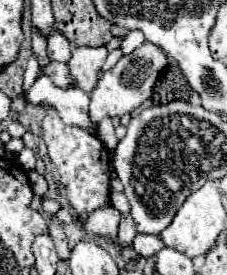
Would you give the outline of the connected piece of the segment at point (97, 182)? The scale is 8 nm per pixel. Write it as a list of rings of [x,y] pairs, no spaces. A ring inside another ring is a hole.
[[[54,108],[46,110],[42,136],[48,146],[50,160],[56,166],[54,178],[66,190],[66,198],[72,210],[78,214],[78,218],[86,222],[86,218],[94,210],[102,206],[110,206],[110,166],[108,166],[110,156],[102,140],[98,136],[90,136],[90,132],[82,128],[66,126],[61,118],[58,118],[58,112]]]

